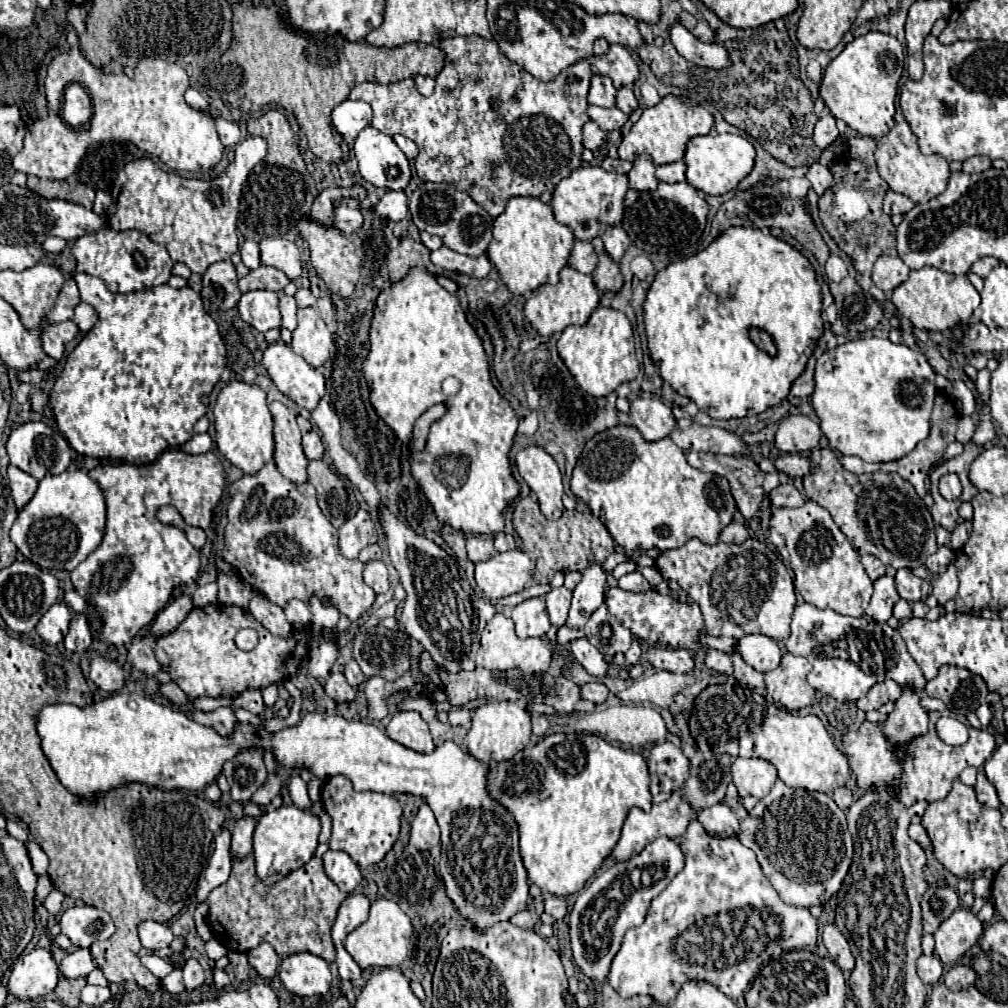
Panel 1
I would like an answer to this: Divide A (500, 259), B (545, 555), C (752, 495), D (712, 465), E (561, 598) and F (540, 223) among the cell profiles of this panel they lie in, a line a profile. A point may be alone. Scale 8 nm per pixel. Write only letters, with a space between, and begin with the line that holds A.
A F
B
C D
E

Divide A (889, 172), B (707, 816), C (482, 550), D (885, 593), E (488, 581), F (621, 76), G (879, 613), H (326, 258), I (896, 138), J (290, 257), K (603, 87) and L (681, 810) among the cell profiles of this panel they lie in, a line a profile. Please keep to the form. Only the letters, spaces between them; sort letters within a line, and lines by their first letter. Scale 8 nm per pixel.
A I
B
C
D G
E
F
H
J
K
L

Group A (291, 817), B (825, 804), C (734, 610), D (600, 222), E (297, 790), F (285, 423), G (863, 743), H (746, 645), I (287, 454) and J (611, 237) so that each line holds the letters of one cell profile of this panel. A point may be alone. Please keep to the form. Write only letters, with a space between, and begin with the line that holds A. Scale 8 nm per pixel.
A
B
C
D
E
F I
G
H
J

